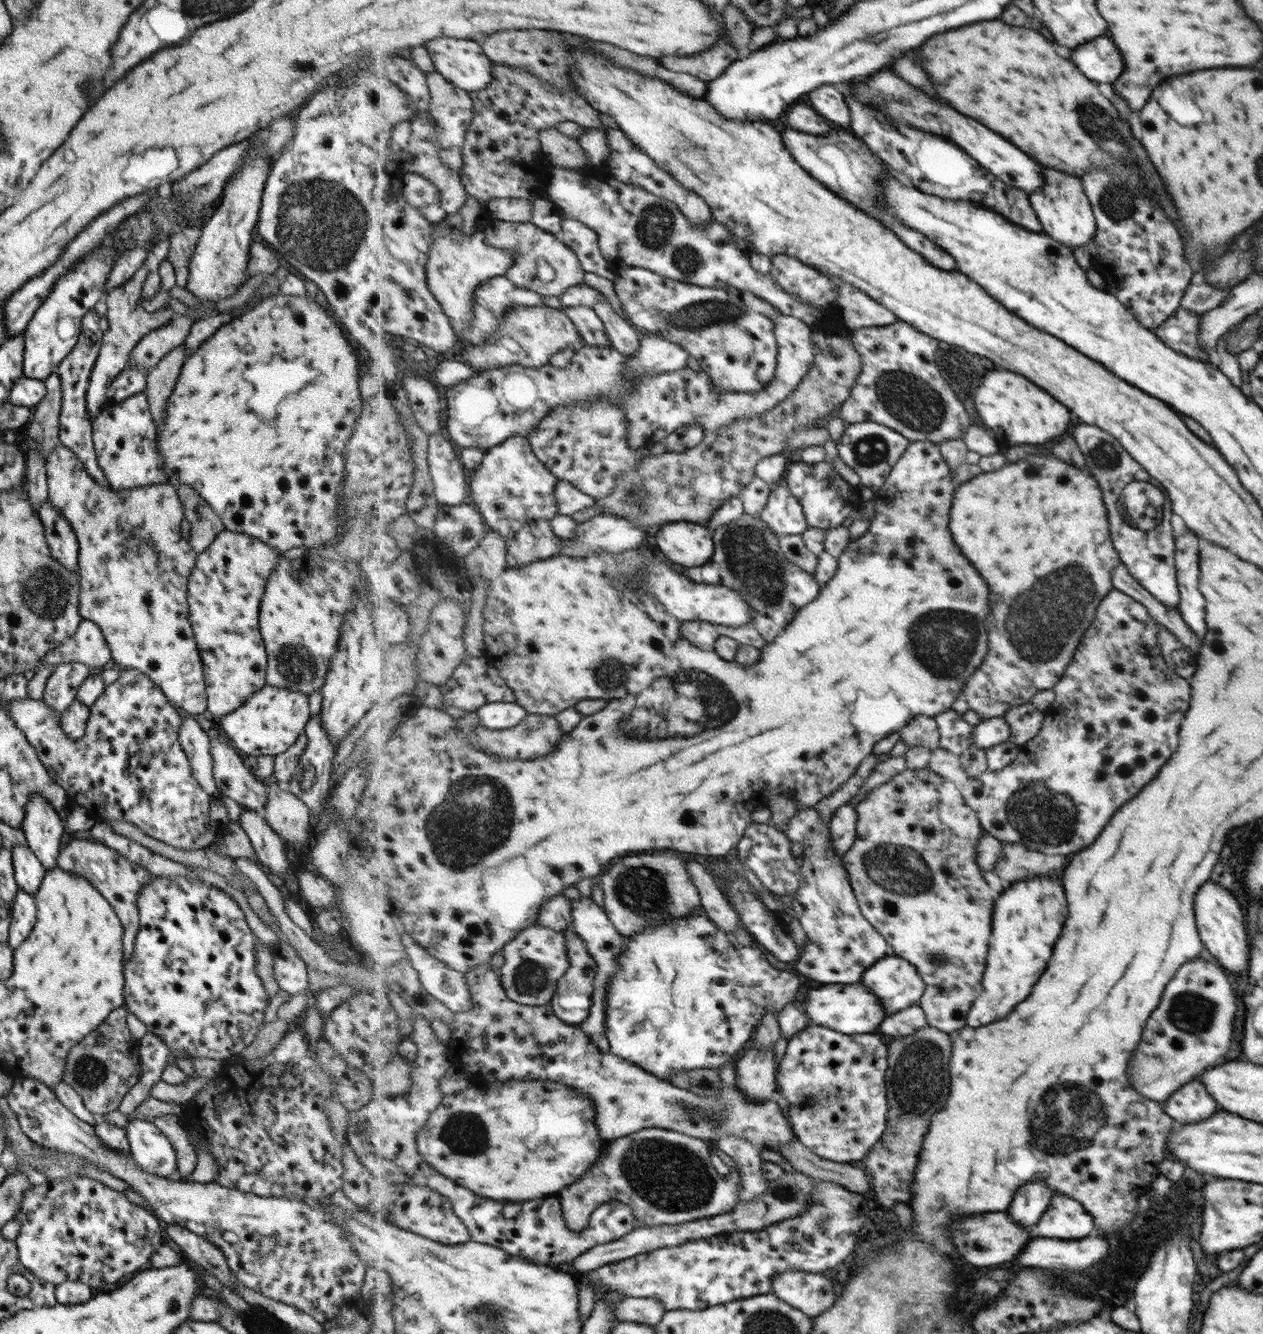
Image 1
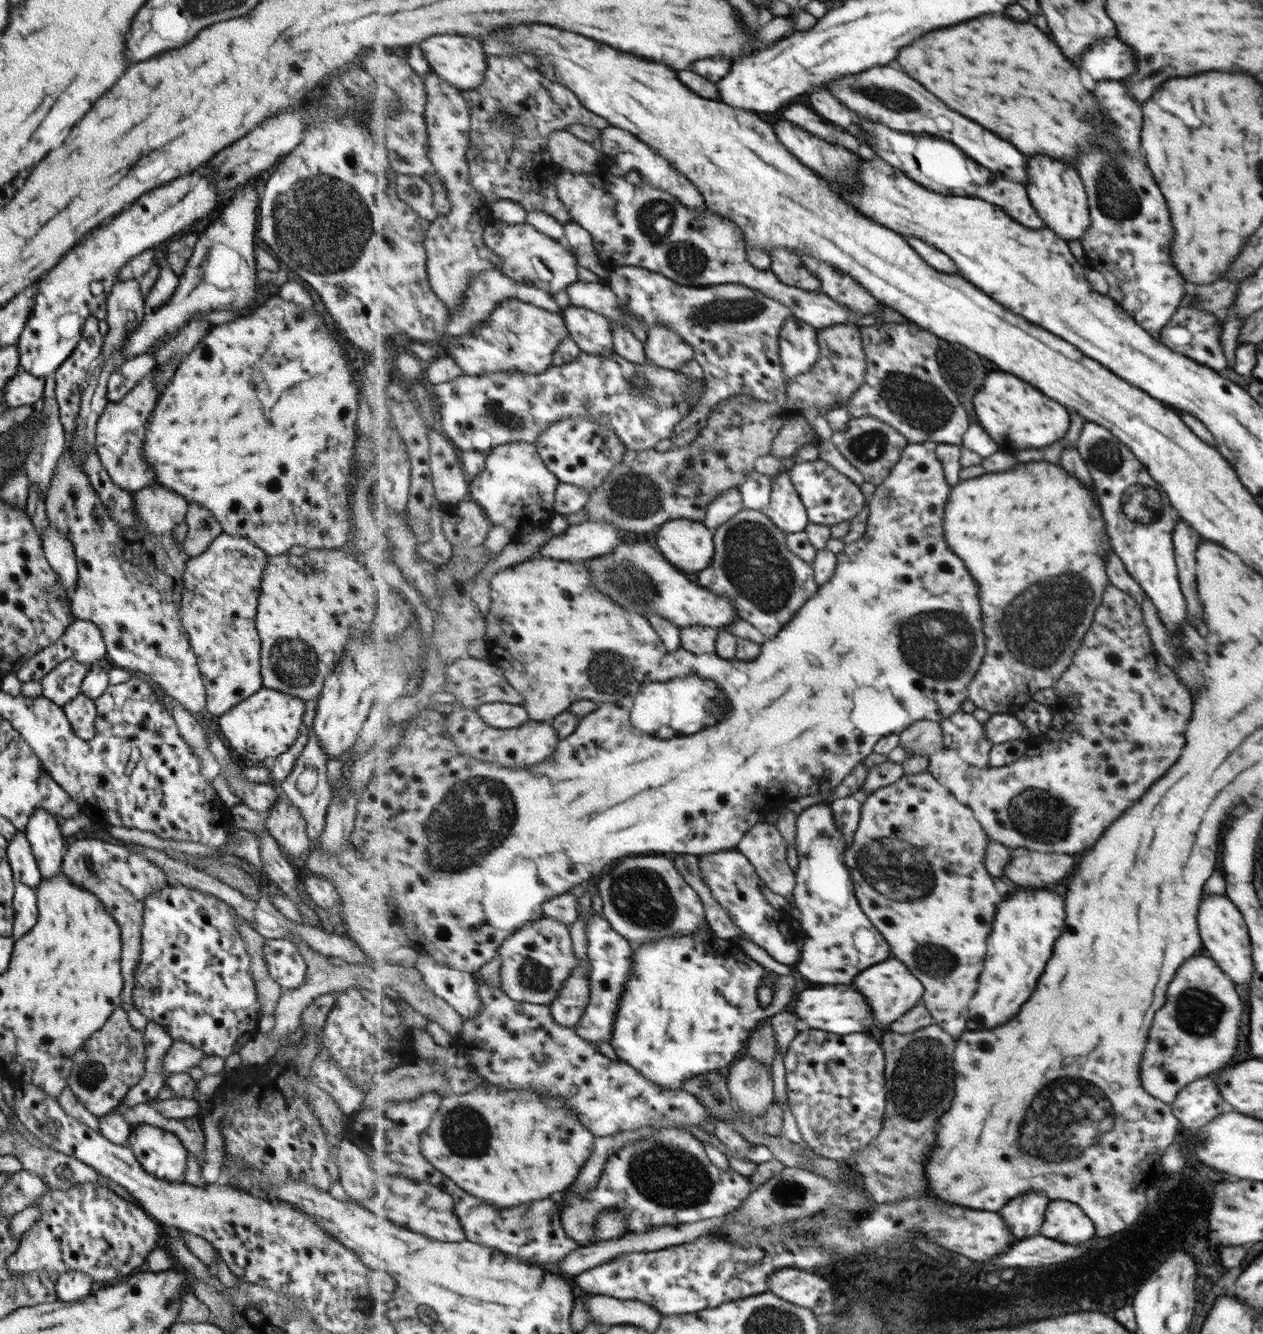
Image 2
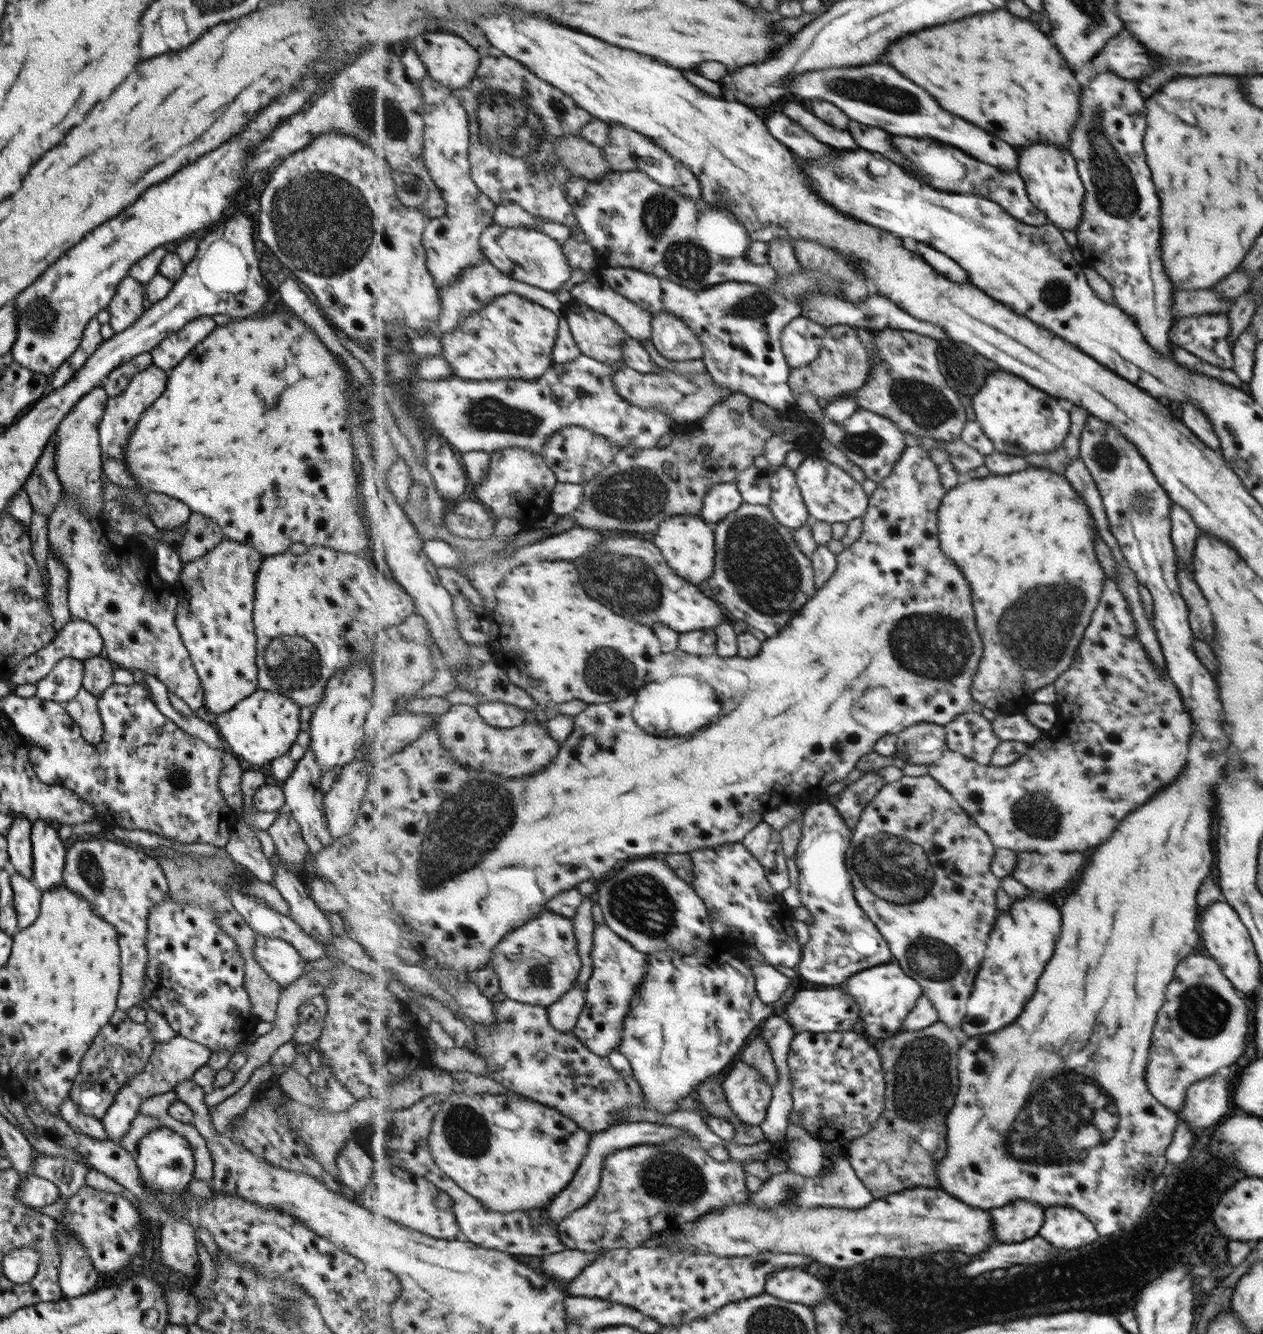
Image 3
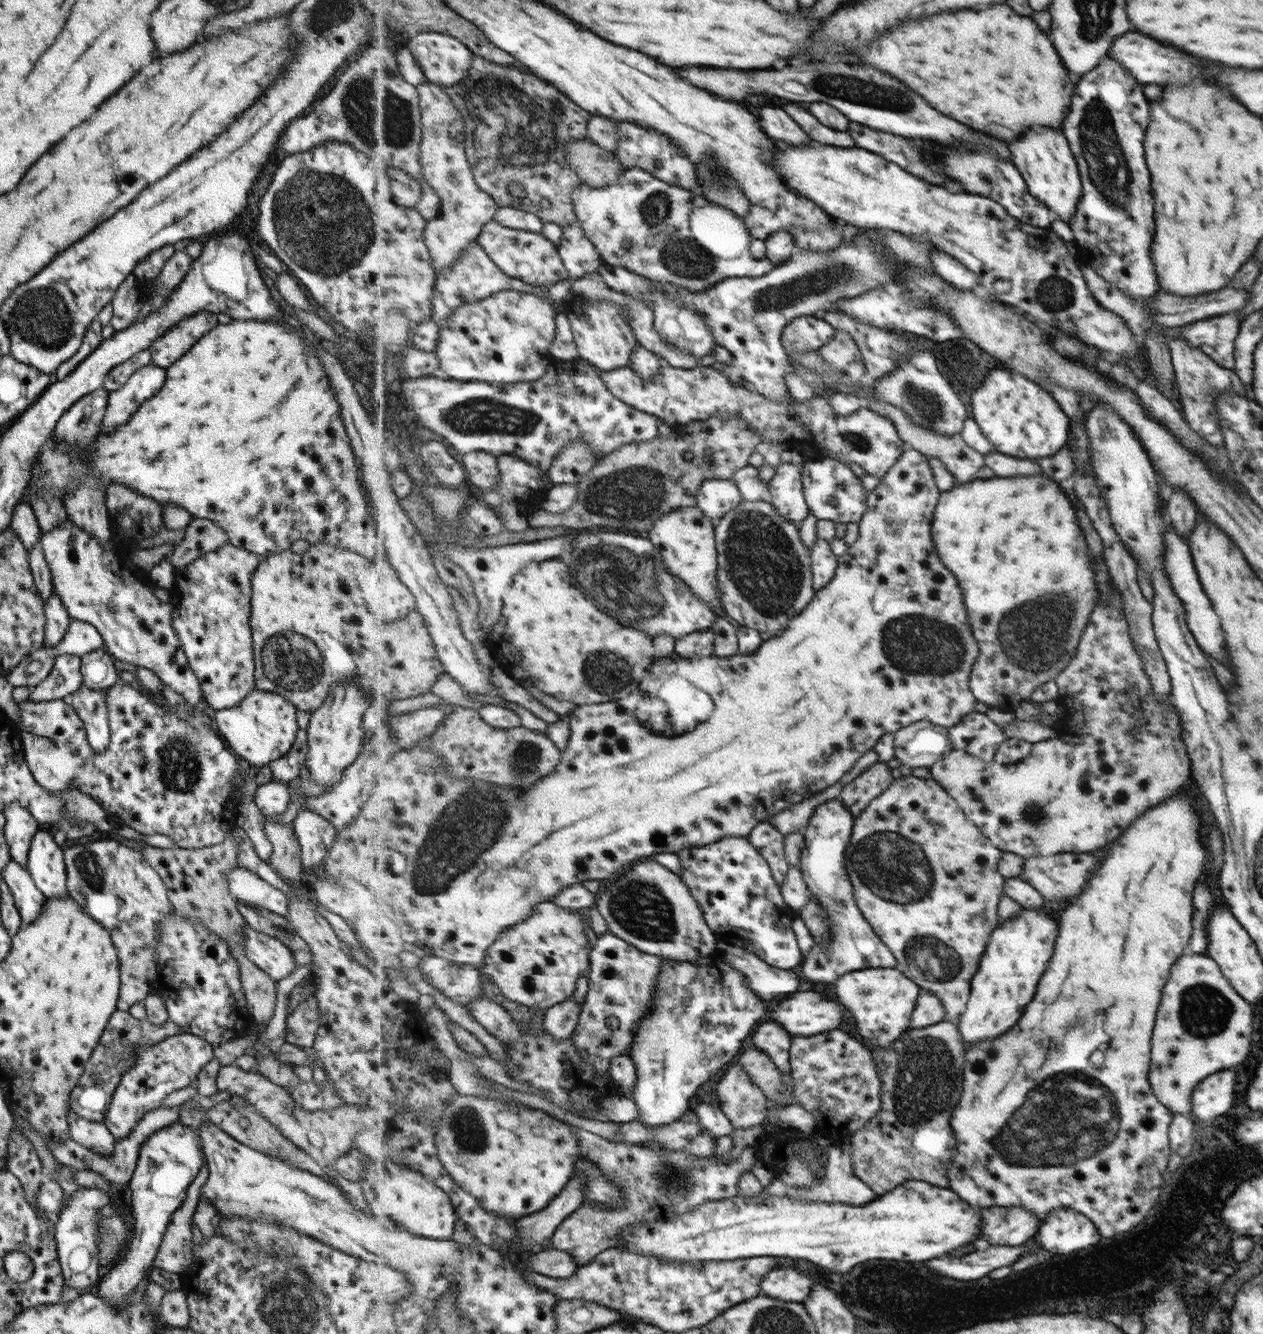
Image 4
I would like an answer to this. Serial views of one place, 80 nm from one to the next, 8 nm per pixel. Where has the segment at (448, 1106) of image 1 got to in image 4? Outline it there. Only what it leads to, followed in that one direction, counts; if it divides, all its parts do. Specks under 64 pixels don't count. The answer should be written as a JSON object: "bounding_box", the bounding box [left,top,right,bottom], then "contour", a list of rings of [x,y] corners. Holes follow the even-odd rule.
{"bounding_box":[436,1095,582,1219],"contour":[[[457,1095],[448,1102],[442,1119],[440,1120],[438,1131],[436,1132],[436,1145],[440,1161],[447,1169],[447,1172],[454,1178],[454,1181],[463,1187],[463,1190],[470,1191],[471,1194],[474,1194],[479,1199],[479,1202],[482,1202],[484,1209],[493,1212],[493,1215],[516,1219],[533,1215],[551,1204],[554,1198],[570,1184],[576,1172],[576,1164],[578,1164],[578,1160],[582,1158],[580,1136],[567,1122],[559,1120],[559,1118],[555,1118],[555,1116],[551,1116],[551,1114],[547,1114],[547,1112],[543,1110],[473,1095]]]}

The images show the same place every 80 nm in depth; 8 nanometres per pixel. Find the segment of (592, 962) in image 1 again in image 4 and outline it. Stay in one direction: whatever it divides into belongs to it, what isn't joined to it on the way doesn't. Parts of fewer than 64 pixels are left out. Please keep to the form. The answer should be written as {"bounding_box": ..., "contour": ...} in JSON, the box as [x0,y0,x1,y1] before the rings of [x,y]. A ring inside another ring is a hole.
{"bounding_box":[546,996,583,1040],"contour":[[[575,996],[546,1009],[546,1031],[559,1040],[565,1040],[577,1028],[583,1006]]]}

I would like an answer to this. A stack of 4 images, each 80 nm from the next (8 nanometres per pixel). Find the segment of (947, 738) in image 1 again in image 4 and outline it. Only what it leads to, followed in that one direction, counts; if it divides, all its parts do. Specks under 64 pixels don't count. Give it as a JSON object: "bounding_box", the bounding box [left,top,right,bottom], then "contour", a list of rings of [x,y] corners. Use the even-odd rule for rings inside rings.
{"bounding_box":[949,711,1007,762],"contour":[[[976,711],[966,714],[960,724],[952,726],[949,732],[955,749],[966,750],[985,762],[995,761],[999,746],[1007,739],[1003,725]]]}

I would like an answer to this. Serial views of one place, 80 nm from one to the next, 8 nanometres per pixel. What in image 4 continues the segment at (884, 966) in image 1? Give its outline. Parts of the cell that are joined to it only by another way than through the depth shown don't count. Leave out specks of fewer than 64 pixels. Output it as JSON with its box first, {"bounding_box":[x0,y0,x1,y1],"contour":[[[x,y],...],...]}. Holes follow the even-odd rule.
{"bounding_box":[834,967,923,1048],"contour":[[[877,967],[851,971],[834,984],[835,994],[854,1017],[862,1041],[870,1048],[891,1048],[906,1030],[912,1028],[911,1019],[923,988],[902,970]]]}

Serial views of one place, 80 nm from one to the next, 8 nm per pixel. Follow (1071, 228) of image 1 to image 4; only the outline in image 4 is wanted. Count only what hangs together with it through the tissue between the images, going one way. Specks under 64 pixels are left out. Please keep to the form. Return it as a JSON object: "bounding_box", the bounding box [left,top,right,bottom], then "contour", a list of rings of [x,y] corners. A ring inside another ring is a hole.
{"bounding_box":[1008,128,1082,223],"contour":[[[1033,128],[1027,138],[1008,143],[1014,154],[1012,162],[1026,178],[1030,193],[1050,210],[1054,218],[1067,223],[1076,212],[1082,188],[1073,153],[1062,131]]]}

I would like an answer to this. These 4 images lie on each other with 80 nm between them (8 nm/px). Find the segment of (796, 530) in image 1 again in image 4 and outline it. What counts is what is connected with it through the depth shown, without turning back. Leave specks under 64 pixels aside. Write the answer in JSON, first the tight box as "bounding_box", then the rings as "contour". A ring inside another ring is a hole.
{"bounding_box":[770,462,811,525],"contour":[[[804,462],[781,463],[770,482],[770,503],[794,524],[800,525],[811,514],[806,501],[802,472]]]}

